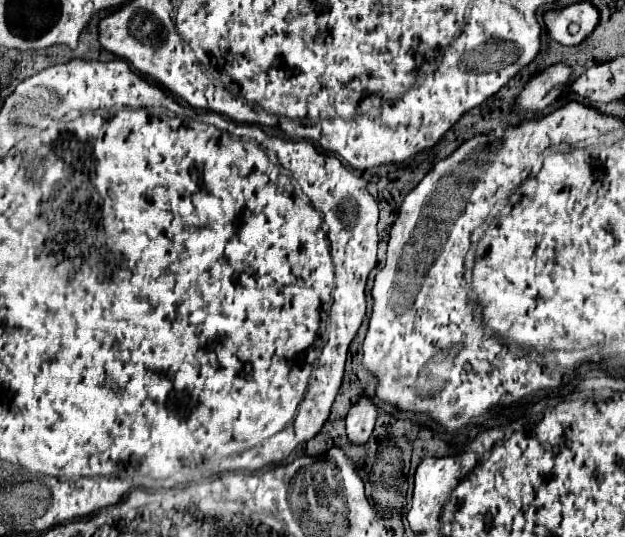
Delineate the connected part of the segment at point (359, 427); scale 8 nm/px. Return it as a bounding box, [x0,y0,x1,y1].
[346,399,378,445]

